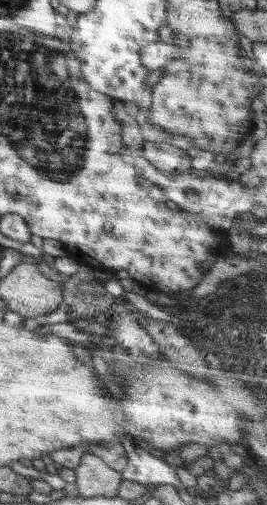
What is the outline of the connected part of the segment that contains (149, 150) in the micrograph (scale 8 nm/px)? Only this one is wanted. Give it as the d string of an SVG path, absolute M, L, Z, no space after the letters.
M144 142L141 154L160 171L186 174L192 169L189 155L182 149L176 149L166 143Z

